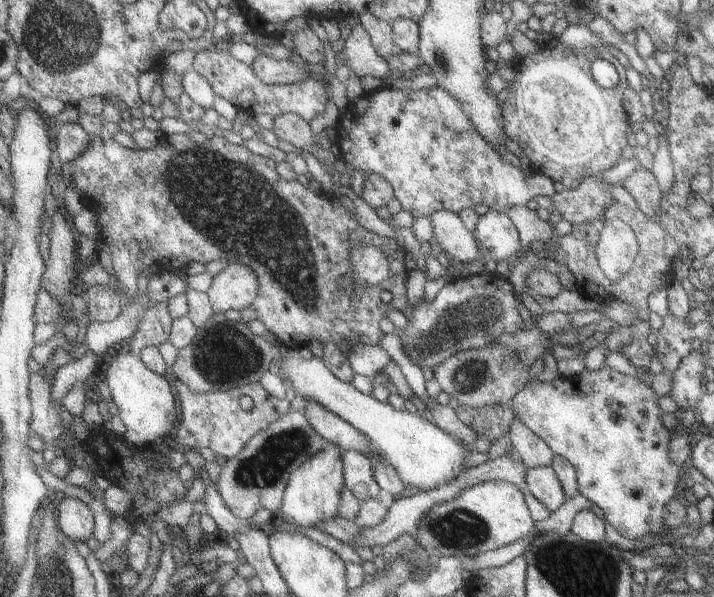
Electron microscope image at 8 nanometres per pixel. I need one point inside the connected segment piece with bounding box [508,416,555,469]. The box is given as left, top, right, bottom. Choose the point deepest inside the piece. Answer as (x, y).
(534, 452)

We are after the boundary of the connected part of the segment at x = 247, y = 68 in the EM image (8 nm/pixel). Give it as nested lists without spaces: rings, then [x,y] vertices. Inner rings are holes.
[[[217,49],[197,53],[195,69],[210,80],[217,96],[252,115],[263,113],[276,118],[288,113],[298,113],[298,116],[310,123],[318,112],[326,108],[326,86],[320,82],[320,77],[306,78],[296,84],[266,84],[255,74],[252,65],[240,62],[228,51]]]

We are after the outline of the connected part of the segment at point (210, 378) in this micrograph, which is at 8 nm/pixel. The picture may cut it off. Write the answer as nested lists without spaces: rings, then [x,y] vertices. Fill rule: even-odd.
[[[215,312],[200,328],[190,346],[178,350],[173,370],[179,381],[184,381],[194,392],[202,394],[234,390],[238,386],[257,383],[271,372],[282,347],[256,334],[249,324],[234,322],[226,313]]]

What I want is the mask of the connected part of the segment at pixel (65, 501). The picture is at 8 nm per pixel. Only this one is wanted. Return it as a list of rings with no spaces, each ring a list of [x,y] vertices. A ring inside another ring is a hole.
[[[58,498],[59,521],[62,532],[74,542],[86,542],[95,536],[96,520],[92,508],[76,498]]]

